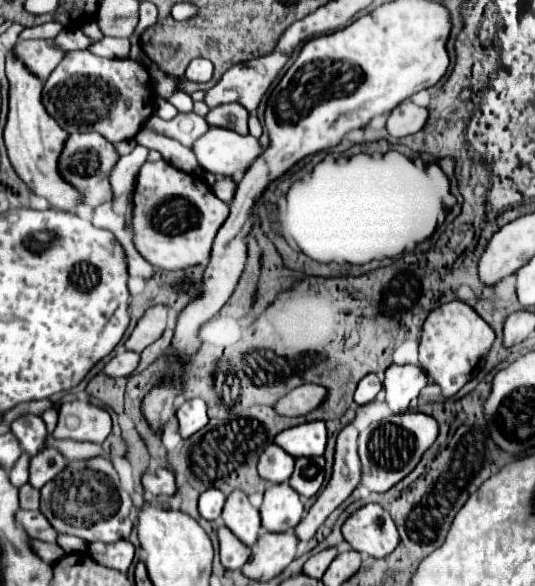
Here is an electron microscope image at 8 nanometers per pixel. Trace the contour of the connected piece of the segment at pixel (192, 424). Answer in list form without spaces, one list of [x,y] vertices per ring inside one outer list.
[[[193,398],[193,400],[183,402],[177,410],[177,420],[179,420],[179,434],[183,438],[193,436],[209,422],[205,402],[201,398]]]

